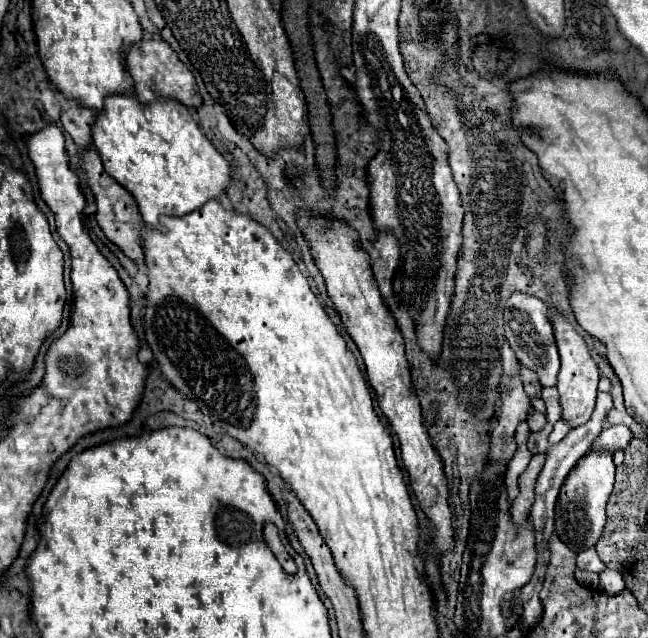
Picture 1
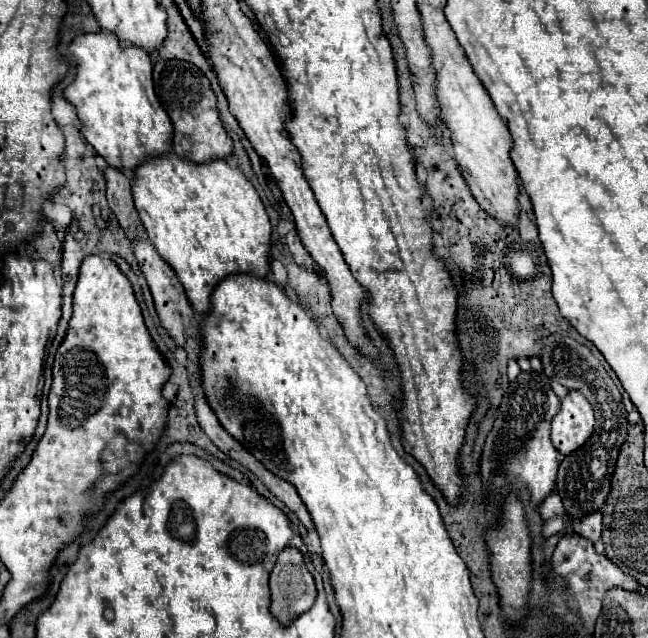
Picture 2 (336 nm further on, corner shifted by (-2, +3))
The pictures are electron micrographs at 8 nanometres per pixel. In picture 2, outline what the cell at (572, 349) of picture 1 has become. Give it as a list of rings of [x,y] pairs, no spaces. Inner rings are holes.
[[[570,391],[560,399],[560,409],[552,419],[552,441],[566,455],[582,447],[594,431],[594,411],[580,391]]]

